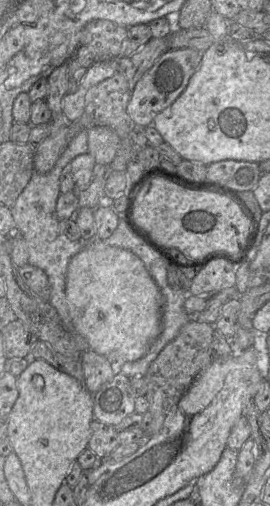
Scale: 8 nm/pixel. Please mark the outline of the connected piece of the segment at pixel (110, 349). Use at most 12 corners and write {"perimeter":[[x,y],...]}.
{"perimeter":[[93,238],[67,267],[73,326],[110,362],[143,357],[162,296],[132,252]]}

